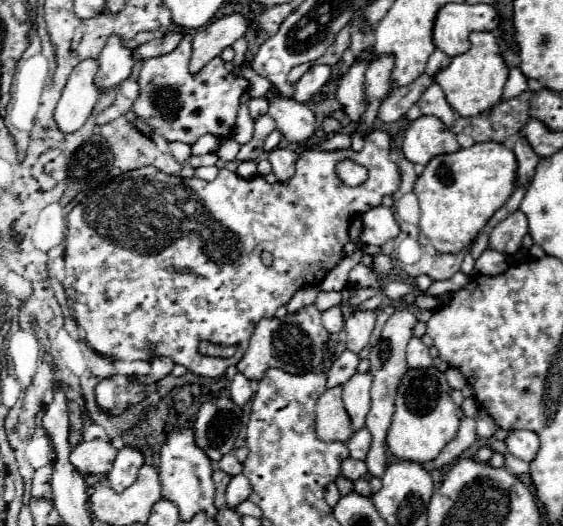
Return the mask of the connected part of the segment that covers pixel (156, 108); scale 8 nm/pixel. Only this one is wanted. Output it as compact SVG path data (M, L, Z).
M189 35L177 45L175 51L145 59L139 75L141 95L135 99L133 113L137 113L153 131L157 131L167 141L183 141L193 145L201 135L211 133L215 137L229 137L235 127L239 97L247 91L249 83L243 77L233 77L225 69L223 59L215 57L197 75L189 73L191 59L191 39Z

